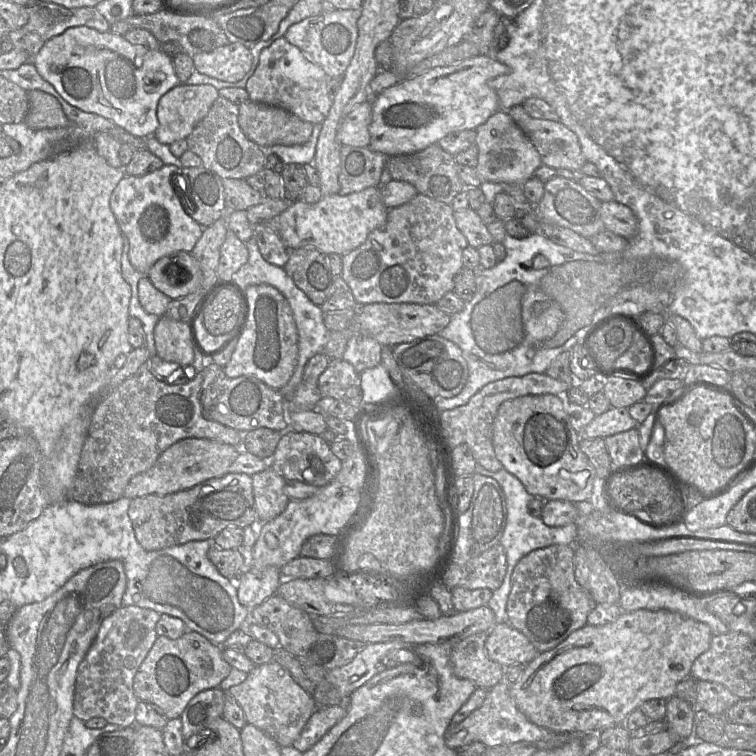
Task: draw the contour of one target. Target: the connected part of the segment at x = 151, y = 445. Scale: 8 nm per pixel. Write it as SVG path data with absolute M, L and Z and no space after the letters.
M146 362L102 399L92 414L69 498L85 505L105 504L122 498L134 476L150 469L164 450L185 438L203 438L241 447L244 432L203 417L200 401L202 382L203 373L197 372L192 380L184 384L167 384L149 370Z

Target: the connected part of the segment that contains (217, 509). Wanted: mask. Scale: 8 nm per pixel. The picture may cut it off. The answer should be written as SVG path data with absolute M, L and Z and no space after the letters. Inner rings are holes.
M230 472L172 494L132 499L128 515L137 541L147 551L214 538L228 526L244 528L258 520L252 476Z

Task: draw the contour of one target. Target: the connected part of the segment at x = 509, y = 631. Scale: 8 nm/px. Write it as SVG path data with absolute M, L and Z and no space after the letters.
M508 621L496 623L487 634L485 649L488 657L504 668L527 665L539 654L528 638Z

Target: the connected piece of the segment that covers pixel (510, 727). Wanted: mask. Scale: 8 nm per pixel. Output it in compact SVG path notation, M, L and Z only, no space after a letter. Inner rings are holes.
M504 681L487 690L486 698L478 709L456 726L449 726L445 743L456 750L472 742L481 742L487 748L517 742L538 742L551 738L554 733L532 723L516 706L510 694L510 685Z

